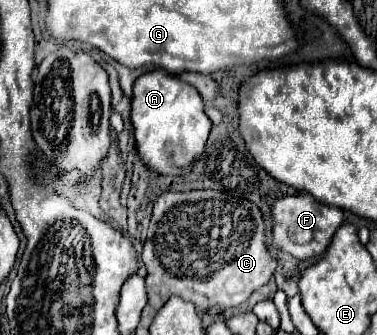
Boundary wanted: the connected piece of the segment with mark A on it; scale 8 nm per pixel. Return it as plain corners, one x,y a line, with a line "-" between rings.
166,70
146,72
134,82
130,120
138,156
150,170
164,176
186,176
192,170
204,152
212,126
204,114
204,100
198,90

